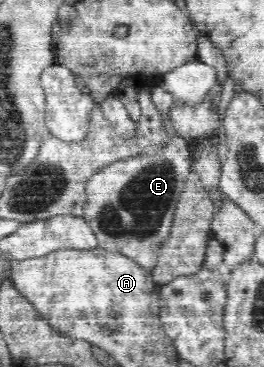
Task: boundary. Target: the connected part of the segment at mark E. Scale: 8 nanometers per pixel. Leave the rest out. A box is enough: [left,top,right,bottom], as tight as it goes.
[82,88,193,271]

